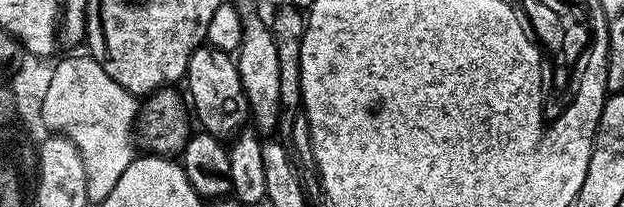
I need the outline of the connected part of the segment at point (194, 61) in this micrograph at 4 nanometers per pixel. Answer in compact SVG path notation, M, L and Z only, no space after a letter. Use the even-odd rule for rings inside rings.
M212 46L195 49L189 59L188 80L187 96L196 123L197 120L201 123L198 124L200 131L211 134L219 141L229 142L250 123L249 99L239 78L236 59L230 53Z

